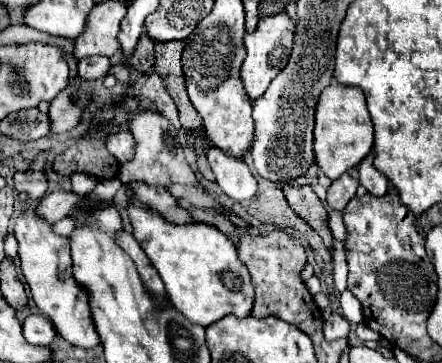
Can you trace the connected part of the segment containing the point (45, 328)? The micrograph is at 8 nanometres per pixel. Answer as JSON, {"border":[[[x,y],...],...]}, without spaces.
{"border":[[[36,314],[26,316],[22,324],[22,332],[24,332],[24,338],[34,346],[48,346],[56,334],[52,324],[44,316],[36,316]]]}

